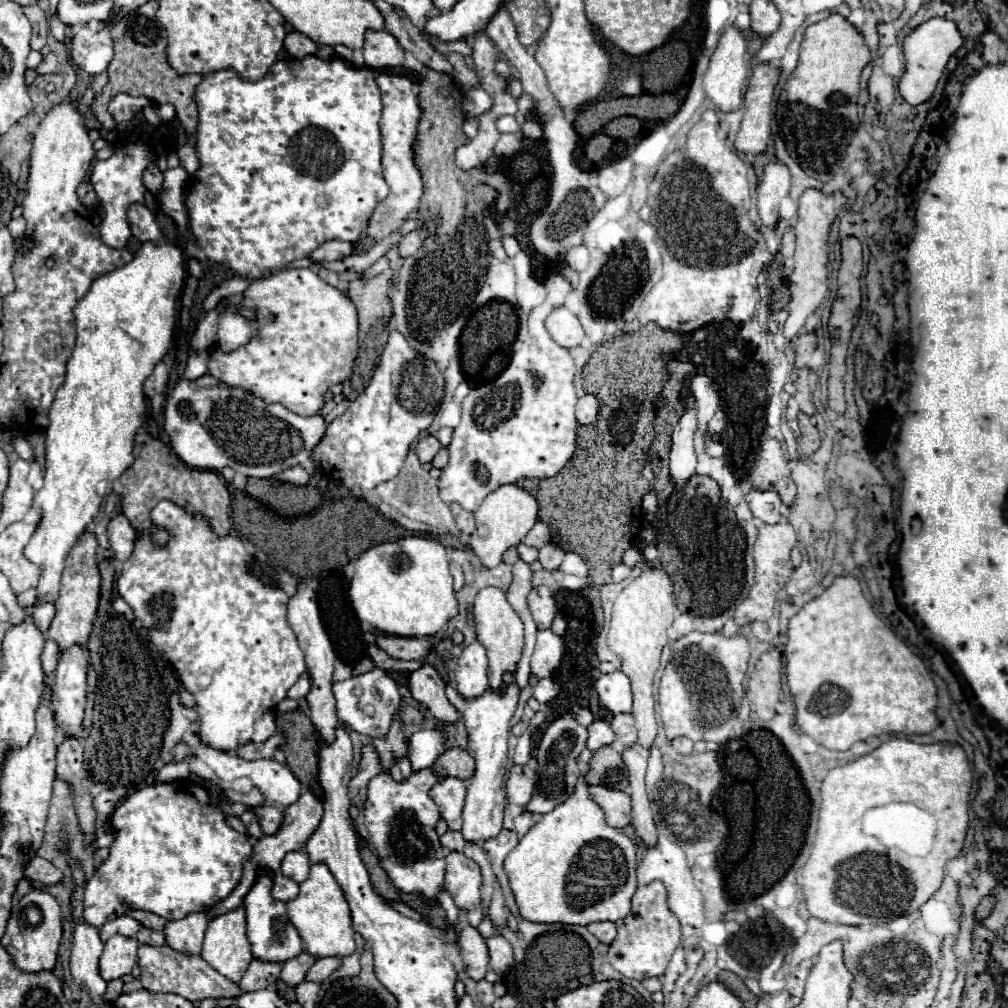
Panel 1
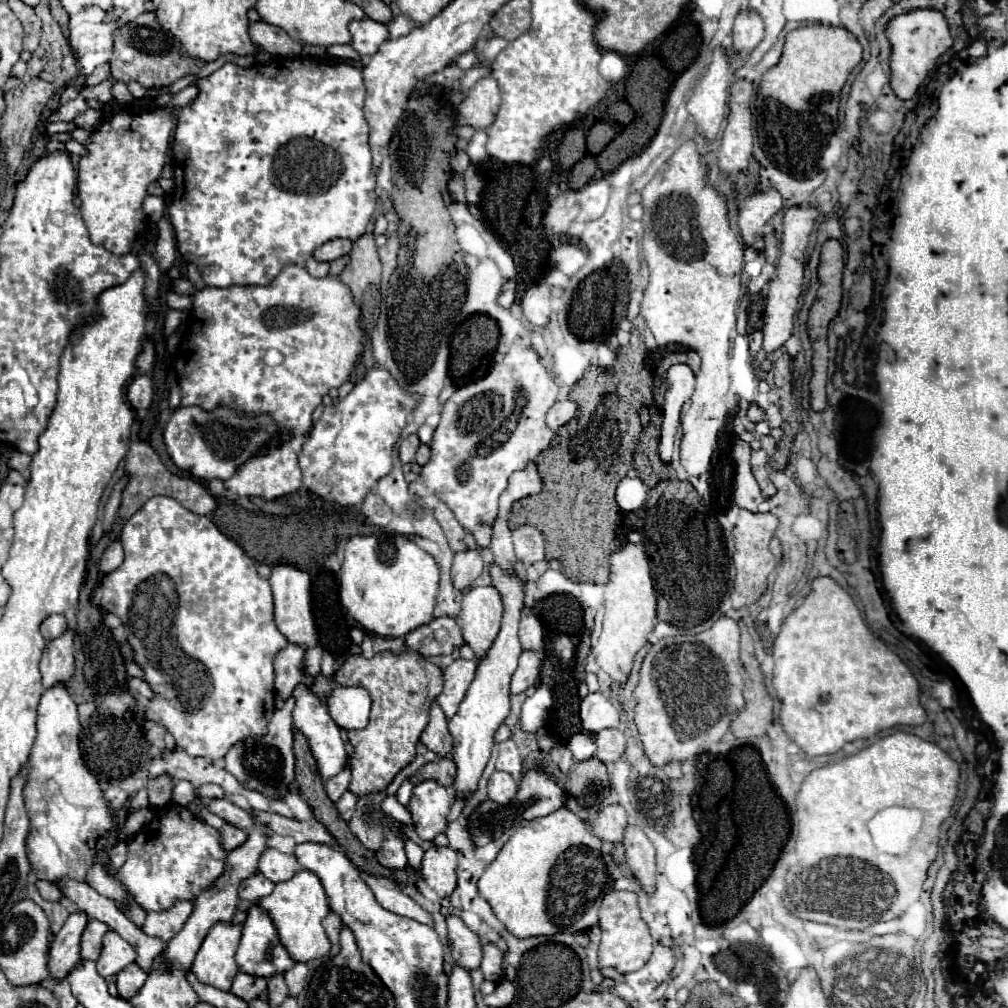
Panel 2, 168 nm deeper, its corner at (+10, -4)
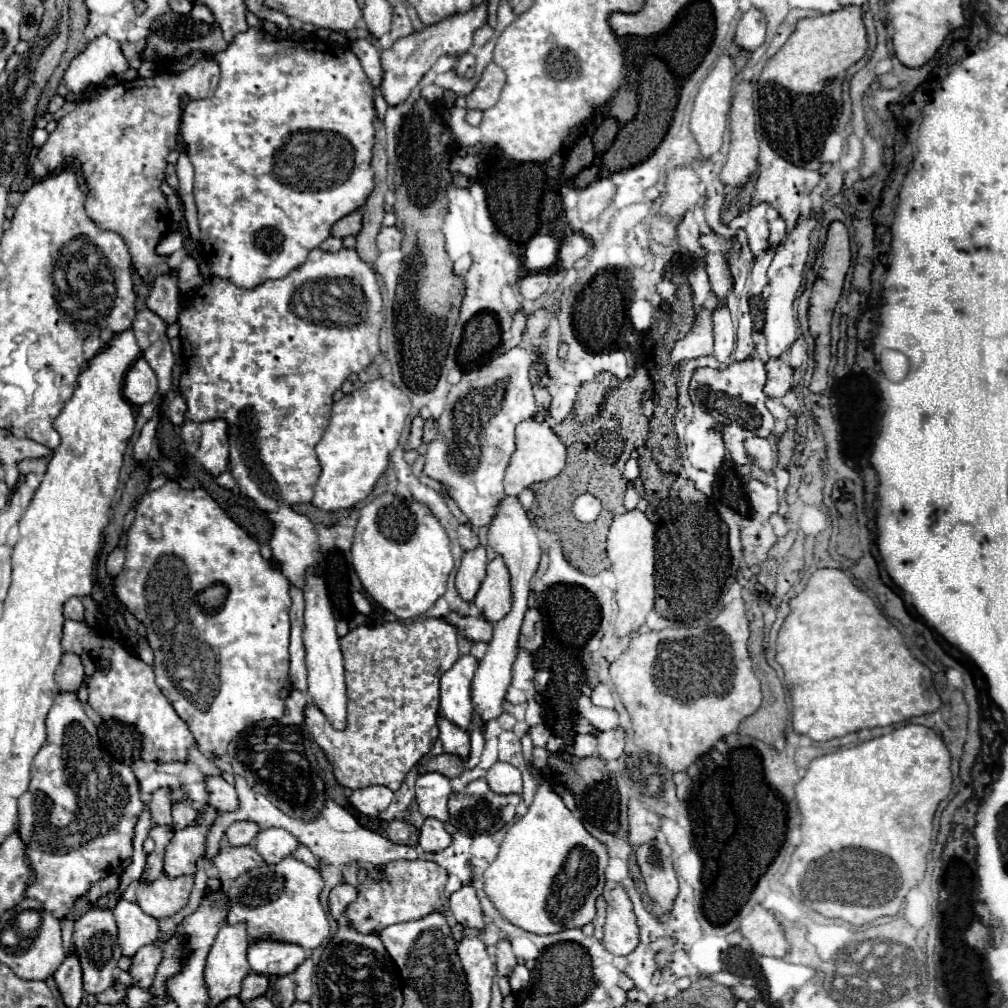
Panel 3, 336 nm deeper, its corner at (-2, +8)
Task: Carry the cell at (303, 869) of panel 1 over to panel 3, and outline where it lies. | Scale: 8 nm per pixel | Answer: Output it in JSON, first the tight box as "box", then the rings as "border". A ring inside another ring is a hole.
{"box":[254,828,298,864],"border":[[[266,828],[256,836],[254,848],[256,852],[260,852],[260,856],[264,856],[264,860],[268,864],[276,864],[282,858],[290,856],[298,846],[298,840],[290,834],[284,832],[282,828]]]}

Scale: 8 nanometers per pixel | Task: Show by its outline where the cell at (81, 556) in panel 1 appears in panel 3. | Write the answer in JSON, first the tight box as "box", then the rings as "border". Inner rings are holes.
{"box":[56,652,84,692],"border":[[[66,652],[56,670],[58,692],[78,692],[82,682],[84,682],[84,666],[80,656]]]}

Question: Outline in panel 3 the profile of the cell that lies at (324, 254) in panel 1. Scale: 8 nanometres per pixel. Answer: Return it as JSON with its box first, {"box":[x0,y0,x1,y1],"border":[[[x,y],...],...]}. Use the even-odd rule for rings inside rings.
{"box":[332,210,362,238],"border":[[[356,210],[356,212],[350,212],[348,216],[340,218],[334,226],[332,226],[332,236],[336,238],[344,238],[344,236],[356,236],[362,228],[362,214]]]}

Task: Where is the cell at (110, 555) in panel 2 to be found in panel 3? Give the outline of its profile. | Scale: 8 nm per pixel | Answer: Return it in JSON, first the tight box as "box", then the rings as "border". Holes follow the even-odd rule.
{"box":[106,548,124,576],"border":[[[116,548],[106,560],[106,570],[110,576],[118,576],[122,568],[124,568],[124,552],[120,548]]]}

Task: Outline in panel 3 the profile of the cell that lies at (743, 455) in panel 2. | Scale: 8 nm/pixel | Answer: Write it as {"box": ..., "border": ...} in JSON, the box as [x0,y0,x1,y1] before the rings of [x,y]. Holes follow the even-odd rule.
{"box":[688,356,774,464],"border":[[[752,356],[750,360],[734,362],[724,368],[698,368],[694,370],[688,386],[688,394],[694,402],[700,402],[718,424],[722,424],[722,436],[724,446],[730,454],[730,458],[736,464],[752,464],[748,454],[744,452],[744,440],[750,436],[762,436],[766,438],[774,426],[772,414],[766,410],[766,394],[762,392],[766,382],[766,370],[764,362],[758,356]]]}

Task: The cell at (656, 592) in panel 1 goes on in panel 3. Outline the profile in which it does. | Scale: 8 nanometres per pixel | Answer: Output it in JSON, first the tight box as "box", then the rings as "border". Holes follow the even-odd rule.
{"box":[606,510,654,636],"border":[[[628,510],[620,516],[614,516],[606,540],[606,552],[612,564],[612,572],[618,580],[616,636],[628,636],[636,632],[644,624],[648,612],[654,610],[654,524],[640,510]]]}

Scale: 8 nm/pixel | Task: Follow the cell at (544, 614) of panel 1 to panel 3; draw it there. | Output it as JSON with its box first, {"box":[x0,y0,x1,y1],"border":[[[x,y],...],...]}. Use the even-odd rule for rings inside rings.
{"box":[520,608,544,652],"border":[[[536,608],[528,610],[524,616],[524,624],[520,630],[520,648],[534,652],[544,642],[544,630],[542,630],[542,616]]]}

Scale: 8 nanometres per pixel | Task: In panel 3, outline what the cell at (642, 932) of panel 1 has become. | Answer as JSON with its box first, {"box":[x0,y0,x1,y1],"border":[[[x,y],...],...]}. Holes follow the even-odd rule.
{"box":[602,882,638,954],"border":[[[606,882],[602,896],[608,904],[602,944],[612,954],[630,954],[638,944],[638,926],[632,902],[618,882]]]}

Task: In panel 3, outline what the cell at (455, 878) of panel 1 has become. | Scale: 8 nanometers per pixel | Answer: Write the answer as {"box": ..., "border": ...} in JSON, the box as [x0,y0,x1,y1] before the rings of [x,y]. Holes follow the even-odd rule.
{"box":[418,818,452,852],"border":[[[426,818],[422,828],[420,828],[420,838],[418,838],[418,844],[424,852],[436,852],[436,850],[442,850],[450,844],[452,836],[444,830],[444,824],[440,820],[432,820],[432,818]]]}

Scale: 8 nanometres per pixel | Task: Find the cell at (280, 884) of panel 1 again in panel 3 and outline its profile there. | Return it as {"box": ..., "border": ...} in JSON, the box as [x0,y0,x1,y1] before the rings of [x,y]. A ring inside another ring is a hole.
{"box":[214,846,266,880],"border":[[[222,846],[214,856],[214,864],[222,880],[234,880],[242,872],[248,872],[250,868],[266,866],[262,856],[252,846],[238,846],[238,848]]]}

